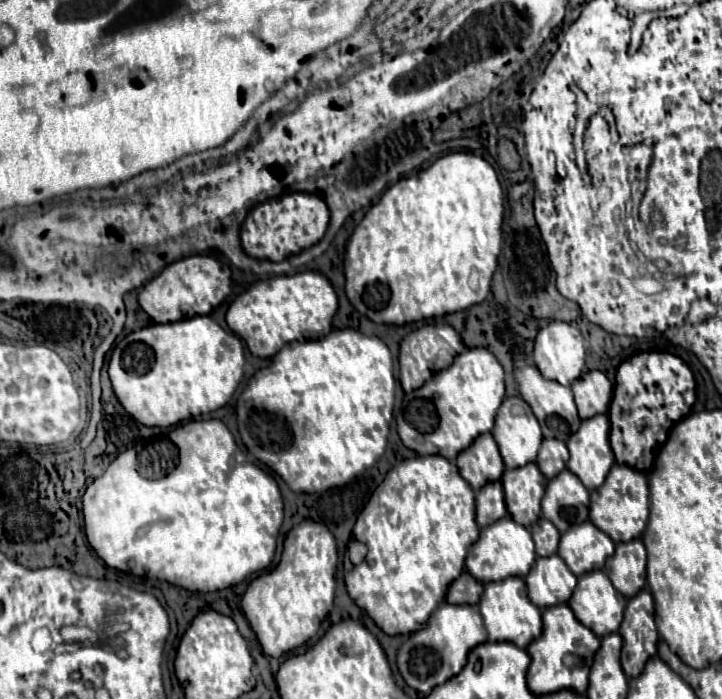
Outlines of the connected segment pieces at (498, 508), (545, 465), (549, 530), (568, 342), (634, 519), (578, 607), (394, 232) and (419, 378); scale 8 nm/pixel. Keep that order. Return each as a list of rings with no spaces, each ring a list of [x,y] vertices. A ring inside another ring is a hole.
[[[493,481],[489,485],[485,485],[479,493],[477,493],[477,503],[475,503],[475,513],[477,513],[477,523],[479,527],[487,527],[493,521],[507,517],[507,509],[505,509],[505,495],[501,489],[501,481]]]
[[[545,439],[535,463],[541,469],[541,473],[551,481],[557,473],[561,473],[561,469],[567,467],[567,461],[569,461],[569,451],[565,443]]]
[[[537,519],[531,525],[531,533],[533,533],[533,541],[535,541],[535,549],[537,549],[539,557],[549,557],[549,555],[557,553],[561,533],[557,531],[557,527],[551,521]]]
[[[551,321],[535,337],[533,365],[539,369],[539,373],[545,379],[557,381],[565,387],[571,385],[577,377],[581,377],[581,373],[585,369],[585,345],[583,345],[581,331],[575,325],[569,325],[569,323],[563,323],[563,321]]]
[[[613,465],[613,469],[609,471],[605,483],[599,489],[591,491],[589,519],[603,533],[607,533],[615,543],[639,539],[645,525],[647,525],[647,519],[649,519],[649,483],[647,483],[647,475],[641,473],[641,471],[635,471],[627,465]]]
[[[603,571],[581,575],[577,589],[569,599],[569,607],[577,613],[577,619],[583,625],[589,625],[597,637],[605,637],[619,629],[625,605],[627,599],[617,593]]]
[[[469,151],[447,153],[427,169],[389,187],[355,227],[345,253],[347,297],[361,315],[385,325],[405,325],[469,309],[491,291],[501,251],[501,225],[503,189],[495,169]]]
[[[425,324],[415,329],[413,333],[409,333],[403,341],[401,341],[401,353],[399,353],[399,367],[401,367],[401,385],[405,389],[405,393],[419,389],[429,377],[433,377],[433,373],[439,373],[441,369],[449,367],[453,361],[453,351],[455,355],[459,351],[463,351],[463,342],[458,333],[447,324]]]

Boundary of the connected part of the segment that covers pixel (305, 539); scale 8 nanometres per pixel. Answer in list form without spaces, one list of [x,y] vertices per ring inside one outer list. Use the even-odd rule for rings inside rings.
[[[303,521],[289,531],[279,565],[249,583],[241,607],[267,655],[281,657],[317,635],[323,619],[333,609],[335,565],[337,547],[333,533],[321,523]]]

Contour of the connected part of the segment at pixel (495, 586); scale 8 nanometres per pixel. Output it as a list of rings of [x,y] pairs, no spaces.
[[[509,577],[505,581],[485,585],[485,593],[479,601],[479,609],[485,621],[485,629],[489,633],[489,641],[509,641],[525,649],[533,639],[541,637],[543,633],[541,609],[529,601],[527,585],[521,577]]]

